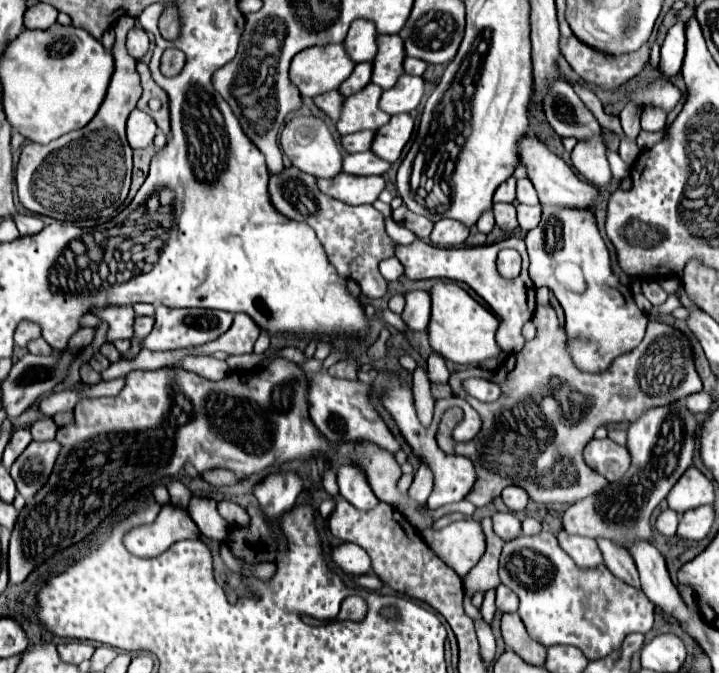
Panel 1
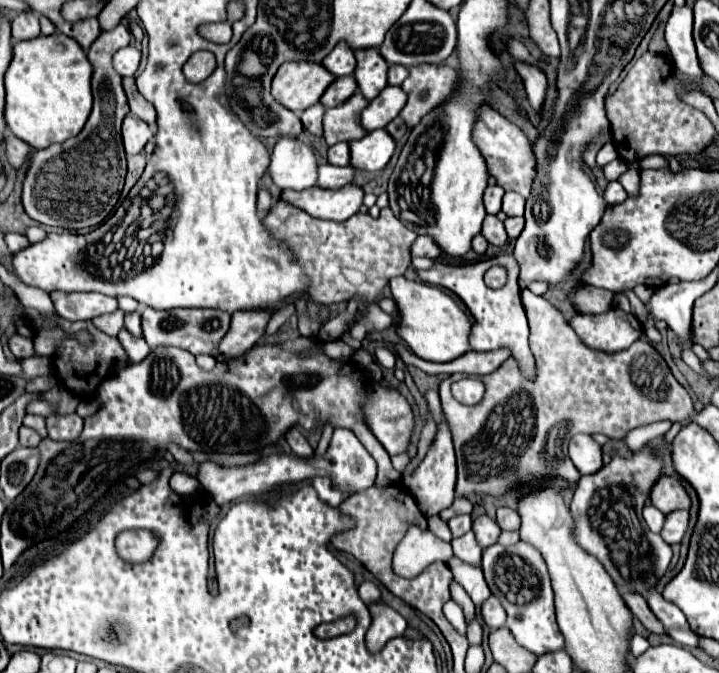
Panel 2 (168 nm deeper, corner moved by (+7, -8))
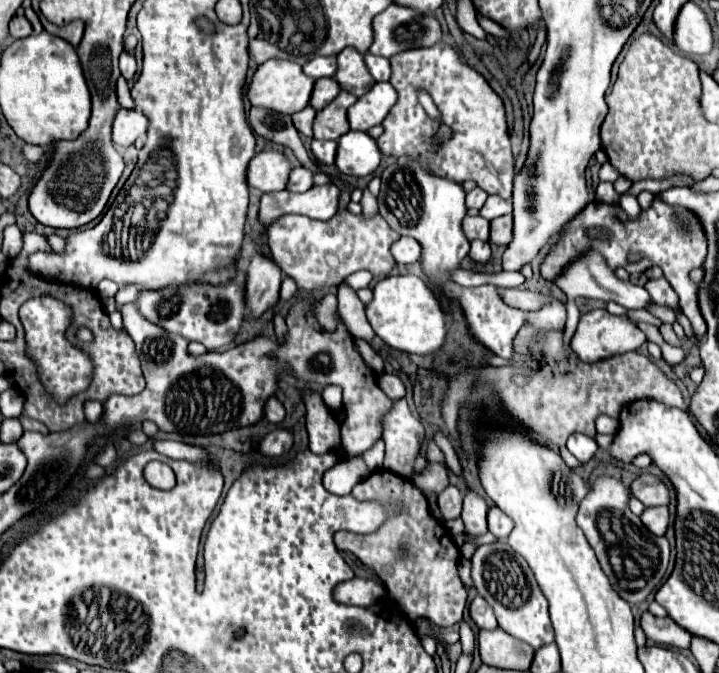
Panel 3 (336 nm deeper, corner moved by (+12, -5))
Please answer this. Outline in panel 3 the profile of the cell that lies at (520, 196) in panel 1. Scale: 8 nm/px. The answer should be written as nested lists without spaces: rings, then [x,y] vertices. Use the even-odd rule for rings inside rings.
[[[488,196],[486,204],[480,208],[480,216],[486,220],[494,220],[504,214],[512,214],[512,202],[502,200],[500,196]]]

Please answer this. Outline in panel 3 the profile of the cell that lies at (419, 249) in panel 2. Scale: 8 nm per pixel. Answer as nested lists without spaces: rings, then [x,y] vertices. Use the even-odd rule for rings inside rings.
[[[404,236],[392,244],[390,252],[398,264],[414,264],[420,258],[420,244]]]

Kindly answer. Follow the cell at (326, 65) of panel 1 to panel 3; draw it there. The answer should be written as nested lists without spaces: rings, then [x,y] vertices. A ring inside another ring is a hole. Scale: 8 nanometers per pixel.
[[[268,60],[254,70],[252,80],[248,84],[248,100],[252,106],[262,106],[292,116],[300,112],[304,106],[308,106],[312,88],[314,88],[314,80],[308,78],[298,64],[288,60]]]

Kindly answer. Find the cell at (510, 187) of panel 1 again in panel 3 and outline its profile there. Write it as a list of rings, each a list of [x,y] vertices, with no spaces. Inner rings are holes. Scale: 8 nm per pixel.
[[[480,188],[470,190],[470,192],[466,194],[466,208],[470,208],[470,210],[480,210],[480,208],[484,206],[486,198],[488,198],[488,194],[484,194],[484,190],[480,190]]]

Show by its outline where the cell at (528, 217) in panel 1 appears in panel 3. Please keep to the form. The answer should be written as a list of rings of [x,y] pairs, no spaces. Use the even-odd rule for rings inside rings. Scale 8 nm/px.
[[[500,216],[490,222],[490,242],[508,246],[512,240],[512,216]]]

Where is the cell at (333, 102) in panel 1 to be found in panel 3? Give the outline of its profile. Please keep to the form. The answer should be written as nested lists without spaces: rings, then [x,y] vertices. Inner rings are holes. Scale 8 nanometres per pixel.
[[[306,106],[304,110],[300,110],[298,114],[292,114],[292,122],[296,126],[296,130],[308,138],[312,138],[312,122],[314,122],[316,110],[312,106]]]

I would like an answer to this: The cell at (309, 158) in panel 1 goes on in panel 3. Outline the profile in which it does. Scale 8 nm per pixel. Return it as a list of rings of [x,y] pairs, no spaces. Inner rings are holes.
[[[278,150],[258,152],[248,162],[246,182],[252,188],[258,188],[262,192],[276,192],[284,190],[290,174],[290,162],[288,158]]]

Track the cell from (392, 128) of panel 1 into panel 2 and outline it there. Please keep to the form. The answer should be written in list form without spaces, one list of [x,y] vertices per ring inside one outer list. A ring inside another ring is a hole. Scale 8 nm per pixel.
[[[375,129],[365,139],[351,141],[351,165],[365,171],[381,171],[395,153],[395,139],[385,129]]]

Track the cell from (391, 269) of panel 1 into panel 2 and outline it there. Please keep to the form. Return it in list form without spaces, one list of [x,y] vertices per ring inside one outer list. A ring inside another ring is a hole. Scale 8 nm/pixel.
[[[393,277],[389,281],[389,287],[393,299],[397,301],[397,307],[401,307],[401,325],[397,325],[397,333],[417,357],[425,361],[445,363],[465,355],[471,349],[469,335],[473,323],[449,293],[439,287],[405,277]]]

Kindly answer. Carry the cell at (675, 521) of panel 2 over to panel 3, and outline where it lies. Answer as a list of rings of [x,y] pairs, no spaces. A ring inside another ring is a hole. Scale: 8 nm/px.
[[[656,506],[656,508],[646,508],[640,514],[640,520],[644,522],[644,526],[648,526],[648,530],[656,536],[664,536],[666,528],[668,528],[668,508],[666,506]]]

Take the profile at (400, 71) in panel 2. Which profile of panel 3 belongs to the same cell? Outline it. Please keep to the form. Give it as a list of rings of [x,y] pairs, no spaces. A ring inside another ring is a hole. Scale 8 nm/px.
[[[366,52],[364,54],[364,62],[366,62],[366,68],[368,68],[368,72],[372,74],[372,78],[376,82],[382,82],[382,80],[390,78],[390,62],[388,62],[388,58],[374,56],[374,54]]]

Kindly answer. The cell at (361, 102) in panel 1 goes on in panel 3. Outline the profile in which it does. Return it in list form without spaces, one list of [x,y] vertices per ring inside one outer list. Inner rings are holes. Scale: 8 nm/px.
[[[340,92],[334,102],[330,102],[326,108],[318,110],[314,118],[314,138],[318,140],[338,140],[342,134],[350,130],[346,112],[356,102],[356,96],[348,92]]]

